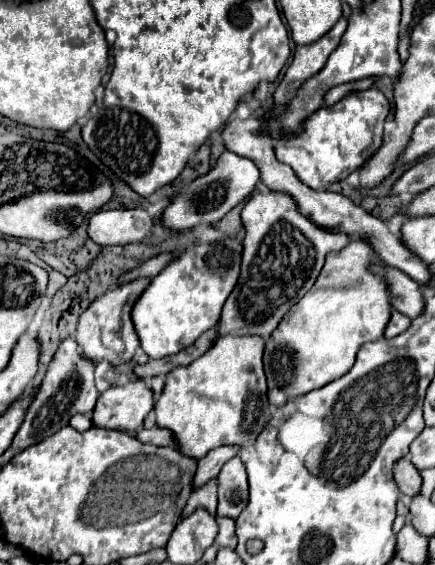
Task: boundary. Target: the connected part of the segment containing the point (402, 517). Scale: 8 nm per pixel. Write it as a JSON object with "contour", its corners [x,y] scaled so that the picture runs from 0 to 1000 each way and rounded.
{"contour":[[[924,881],[924,885],[915,885],[915,906],[910,906],[910,920],[906,920],[906,942],[915,945],[920,935],[924,935],[933,924],[938,924],[938,892],[933,892],[933,885]]]}

